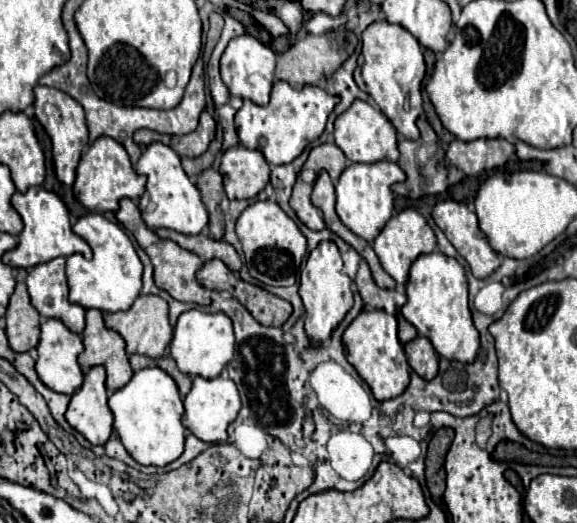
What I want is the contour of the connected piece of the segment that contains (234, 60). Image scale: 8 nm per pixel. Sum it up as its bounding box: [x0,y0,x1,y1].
[221,34,275,106]

